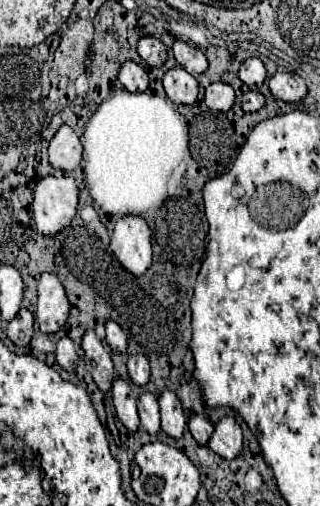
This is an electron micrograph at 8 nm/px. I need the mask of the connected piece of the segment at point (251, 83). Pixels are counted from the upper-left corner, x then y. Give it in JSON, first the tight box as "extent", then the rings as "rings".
{"extent":[238,57,266,89],"rings":[[[250,57],[246,59],[242,65],[240,65],[240,71],[238,71],[238,77],[250,87],[250,89],[258,89],[264,79],[266,79],[266,69],[264,69],[264,63],[256,57]]]}

